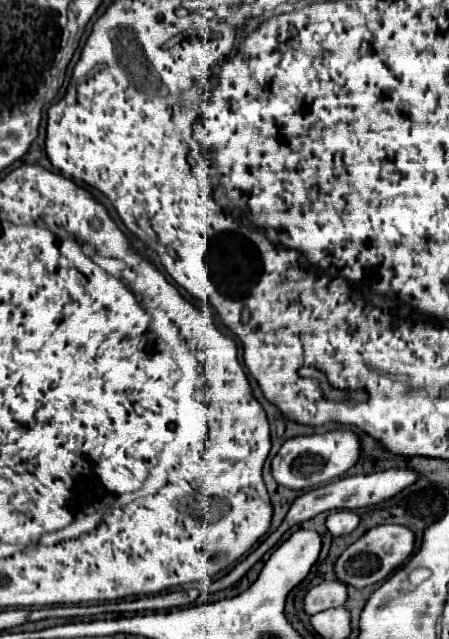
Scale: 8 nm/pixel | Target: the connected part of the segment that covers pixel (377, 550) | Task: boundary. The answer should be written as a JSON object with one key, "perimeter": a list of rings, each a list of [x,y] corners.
{"perimeter":[[[396,524],[374,526],[364,536],[360,536],[354,544],[350,544],[342,552],[342,556],[336,558],[334,562],[336,580],[354,588],[366,588],[378,584],[386,580],[394,572],[394,568],[400,566],[412,554],[412,548],[414,548],[414,534],[408,528]]]}

